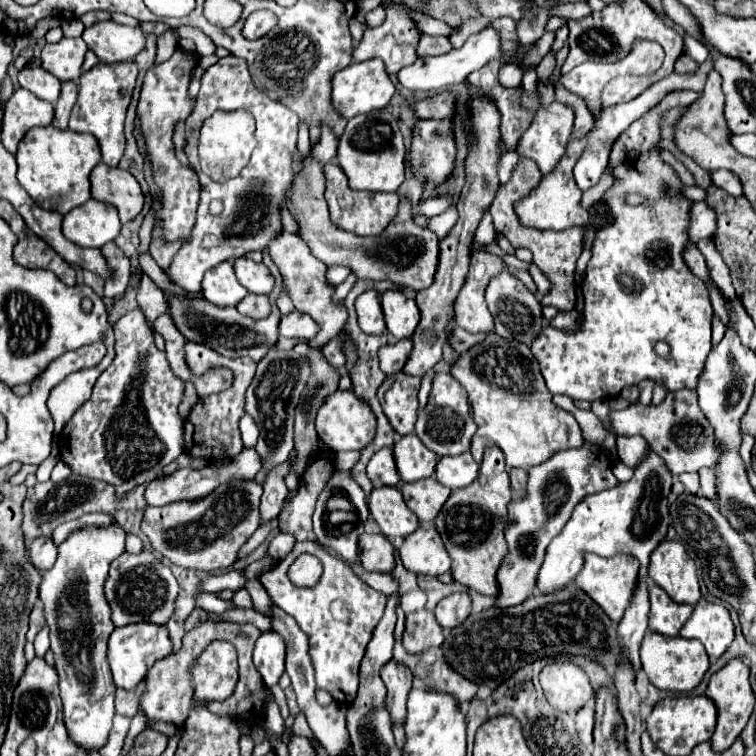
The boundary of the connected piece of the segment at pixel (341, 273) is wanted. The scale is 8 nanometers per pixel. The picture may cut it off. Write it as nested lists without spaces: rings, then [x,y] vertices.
[[[331,266],[331,268],[327,270],[327,282],[329,282],[331,286],[339,286],[341,282],[345,282],[347,276],[349,276],[349,272],[343,270],[343,266]]]

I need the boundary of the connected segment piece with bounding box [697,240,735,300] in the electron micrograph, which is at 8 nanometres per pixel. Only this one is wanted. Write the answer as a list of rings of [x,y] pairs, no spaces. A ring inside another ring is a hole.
[[[699,240],[697,248],[705,256],[705,262],[707,262],[707,268],[709,268],[713,284],[721,290],[725,300],[733,300],[735,298],[735,288],[731,284],[731,276],[729,276],[727,264],[723,262],[723,258],[719,258],[719,252],[715,250],[715,246],[711,246],[711,240]]]

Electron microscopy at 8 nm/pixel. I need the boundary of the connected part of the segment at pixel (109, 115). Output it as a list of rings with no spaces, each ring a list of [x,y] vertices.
[[[99,62],[89,72],[81,74],[79,80],[79,98],[73,106],[69,128],[73,132],[89,132],[99,140],[103,162],[107,166],[117,166],[123,150],[125,150],[125,136],[123,136],[123,122],[125,112],[131,102],[131,94],[135,88],[137,66],[135,62],[119,62],[119,64],[103,64]]]

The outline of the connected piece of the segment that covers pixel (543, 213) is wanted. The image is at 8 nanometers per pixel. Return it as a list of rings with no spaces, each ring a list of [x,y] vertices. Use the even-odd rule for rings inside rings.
[[[583,136],[579,140],[571,140],[567,144],[567,152],[557,162],[555,170],[543,178],[539,188],[535,188],[527,198],[523,198],[515,204],[515,210],[517,210],[519,218],[525,222],[525,226],[539,228],[539,230],[565,230],[571,226],[587,226],[589,214],[587,214],[587,210],[581,208],[583,192],[577,188],[575,180],[573,180],[573,166],[581,158],[585,148],[587,148],[587,136]]]

